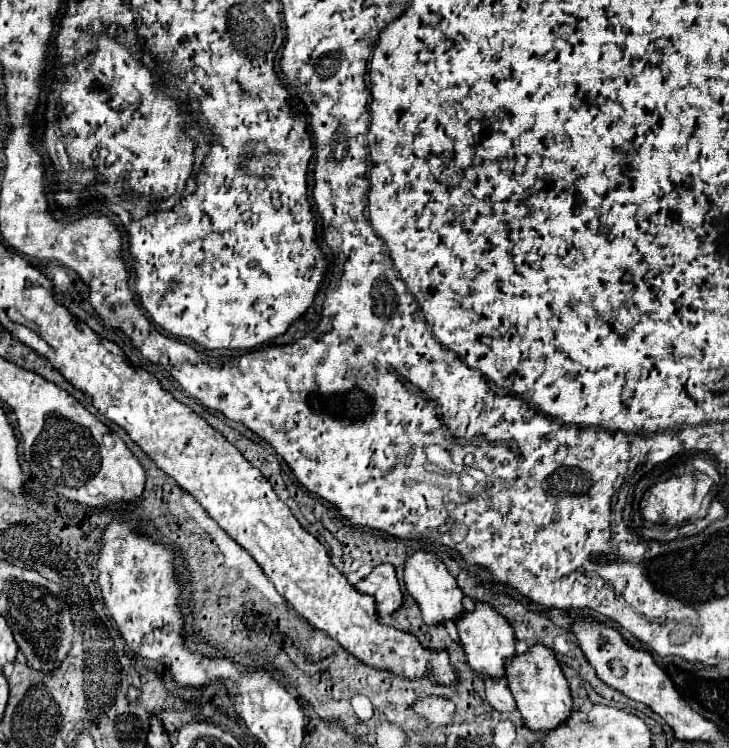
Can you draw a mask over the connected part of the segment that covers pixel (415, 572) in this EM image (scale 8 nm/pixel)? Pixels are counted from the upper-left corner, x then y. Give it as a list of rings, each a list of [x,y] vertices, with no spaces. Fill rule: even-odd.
[[[416,552],[412,556],[408,556],[406,560],[406,572],[404,572],[404,580],[406,580],[406,588],[412,594],[412,598],[418,602],[422,618],[428,626],[440,626],[446,620],[456,622],[458,618],[462,618],[464,614],[464,606],[462,606],[462,590],[458,588],[456,580],[450,576],[450,572],[446,570],[446,566],[430,552]]]

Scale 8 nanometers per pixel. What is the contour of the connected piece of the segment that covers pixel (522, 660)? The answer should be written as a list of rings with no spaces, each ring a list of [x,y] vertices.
[[[530,648],[526,654],[514,656],[506,664],[506,680],[518,704],[518,710],[532,732],[550,732],[562,726],[572,714],[572,694],[564,672],[548,648]]]

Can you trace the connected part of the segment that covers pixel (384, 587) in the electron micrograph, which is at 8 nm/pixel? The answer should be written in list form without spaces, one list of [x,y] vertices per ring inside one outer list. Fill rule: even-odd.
[[[392,564],[376,566],[366,578],[356,584],[356,590],[374,596],[378,616],[390,616],[402,604],[402,590]]]

